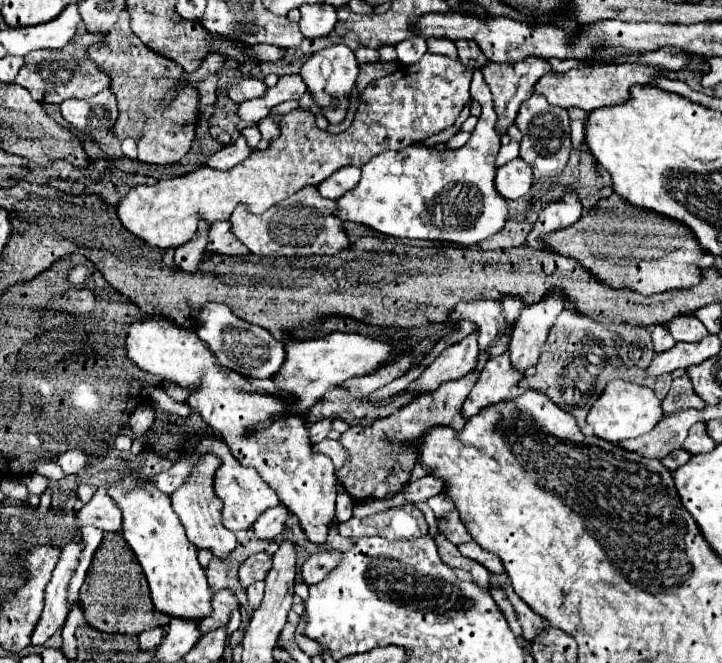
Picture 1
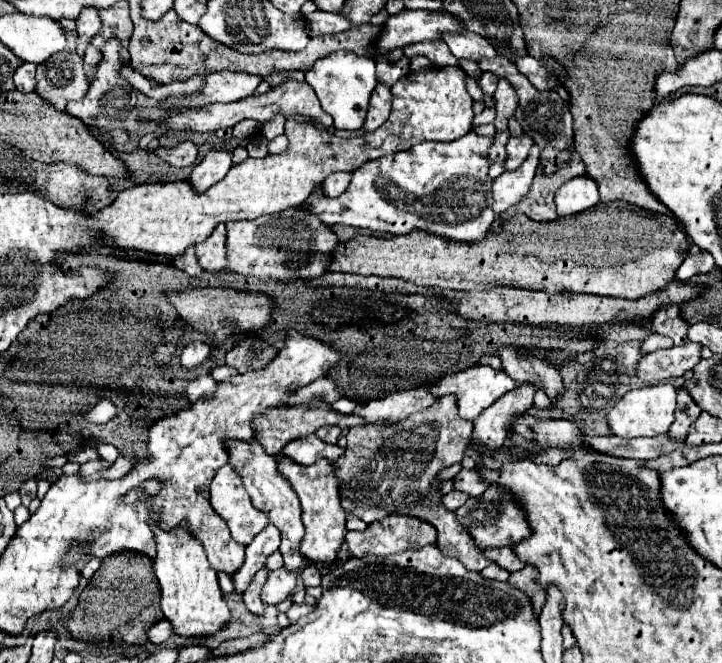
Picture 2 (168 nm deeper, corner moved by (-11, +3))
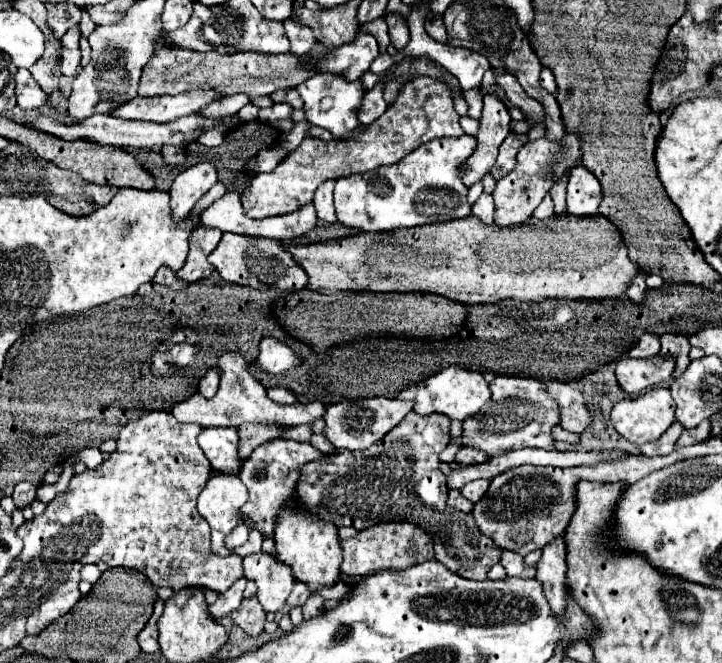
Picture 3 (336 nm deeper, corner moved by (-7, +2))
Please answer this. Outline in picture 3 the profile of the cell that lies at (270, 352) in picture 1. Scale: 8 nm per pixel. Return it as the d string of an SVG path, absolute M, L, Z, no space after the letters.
M227 352L219 358L221 374L221 386L219 392L211 399L205 399L200 393L195 393L191 398L175 404L171 412L179 422L195 422L203 428L207 426L221 426L221 428L237 428L245 422L267 422L267 424L283 424L283 426L299 426L299 424L311 424L317 418L325 416L323 402L309 402L309 404L297 404L297 406L285 406L277 408L275 402L267 398L265 388L247 372L247 360L237 352Z

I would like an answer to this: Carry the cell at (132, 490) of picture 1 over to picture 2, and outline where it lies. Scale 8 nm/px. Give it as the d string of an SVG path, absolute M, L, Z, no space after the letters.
M153 527L157 541L155 575L161 585L161 609L165 619L173 625L175 635L181 637L211 637L229 625L229 607L221 595L215 569L209 567L203 545L183 527L161 531Z

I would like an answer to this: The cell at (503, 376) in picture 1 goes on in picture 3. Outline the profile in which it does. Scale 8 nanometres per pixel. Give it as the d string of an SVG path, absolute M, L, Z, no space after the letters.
M453 366L453 368L441 370L439 374L427 378L427 380L421 380L415 386L405 388L401 394L397 394L397 398L415 402L413 410L423 414L423 416L439 412L439 414L445 414L453 420L465 422L465 420L473 418L475 414L479 414L479 410L487 404L487 400L491 400L491 392L489 392L489 384L487 384L487 380L483 378L481 372Z

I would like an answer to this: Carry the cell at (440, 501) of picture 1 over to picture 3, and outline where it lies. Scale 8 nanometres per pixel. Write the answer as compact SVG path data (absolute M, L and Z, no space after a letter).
M449 490L449 498L447 498L447 506L451 506L451 508L455 508L455 510L459 510L459 512L471 512L471 506L473 506L473 502L469 502L459 490Z

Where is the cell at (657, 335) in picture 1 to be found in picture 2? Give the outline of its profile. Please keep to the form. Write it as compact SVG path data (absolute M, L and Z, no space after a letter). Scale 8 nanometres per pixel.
M651 333L649 337L643 339L641 351L643 351L643 353L653 353L653 351L657 351L657 349L669 349L671 345L673 345L673 343L671 343L669 337L659 335L659 333Z

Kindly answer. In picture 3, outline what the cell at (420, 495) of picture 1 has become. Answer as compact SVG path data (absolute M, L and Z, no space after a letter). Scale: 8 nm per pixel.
M475 480L475 482L469 482L461 488L461 494L471 500L471 502L477 502L489 488L489 480Z

